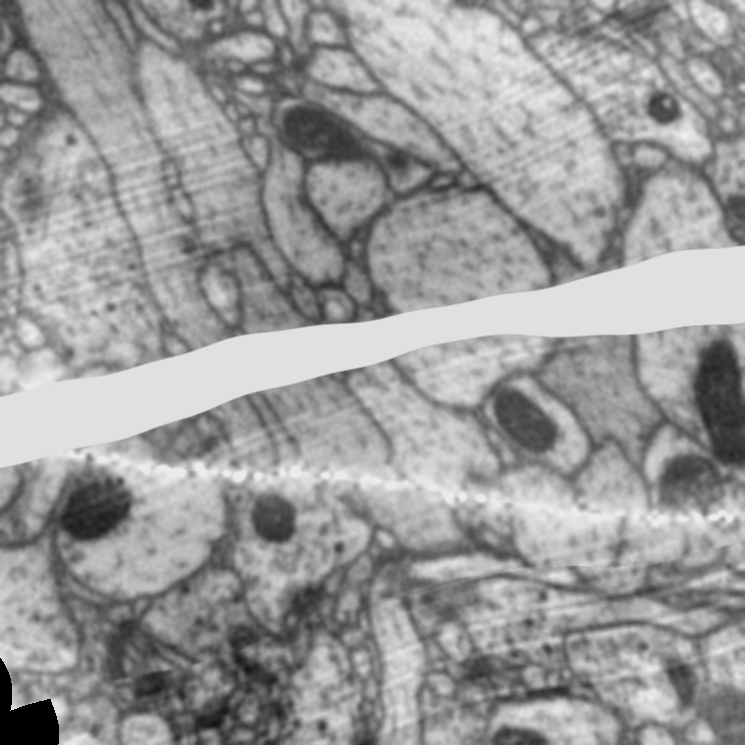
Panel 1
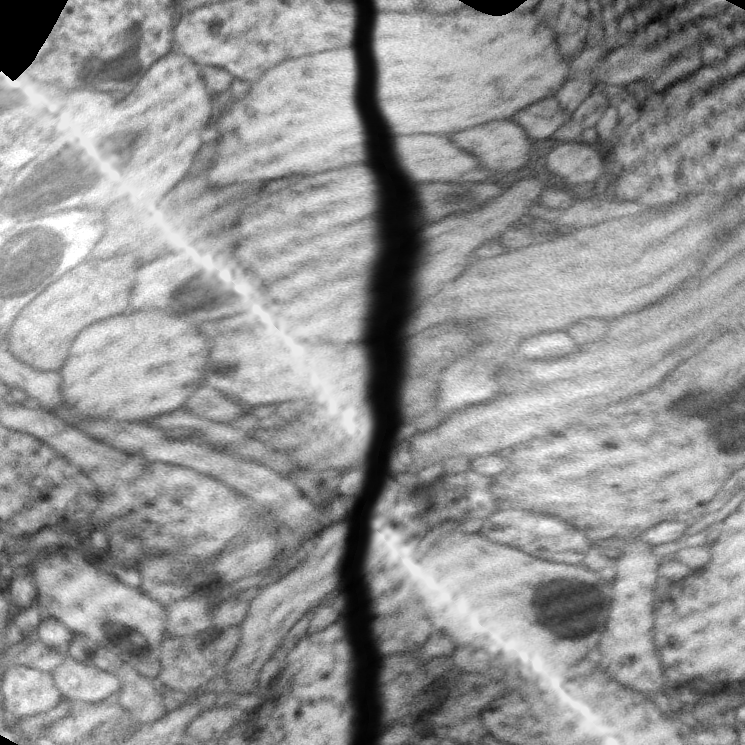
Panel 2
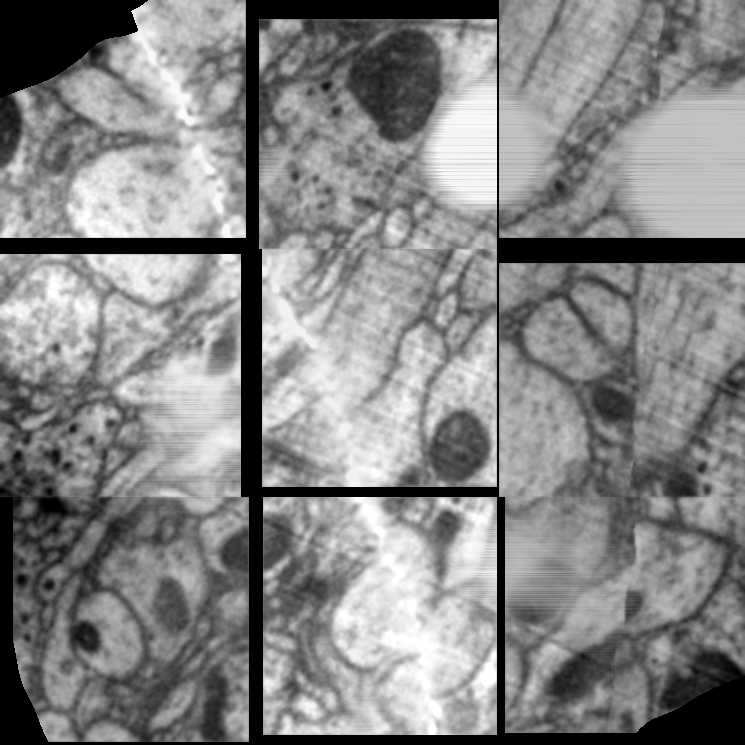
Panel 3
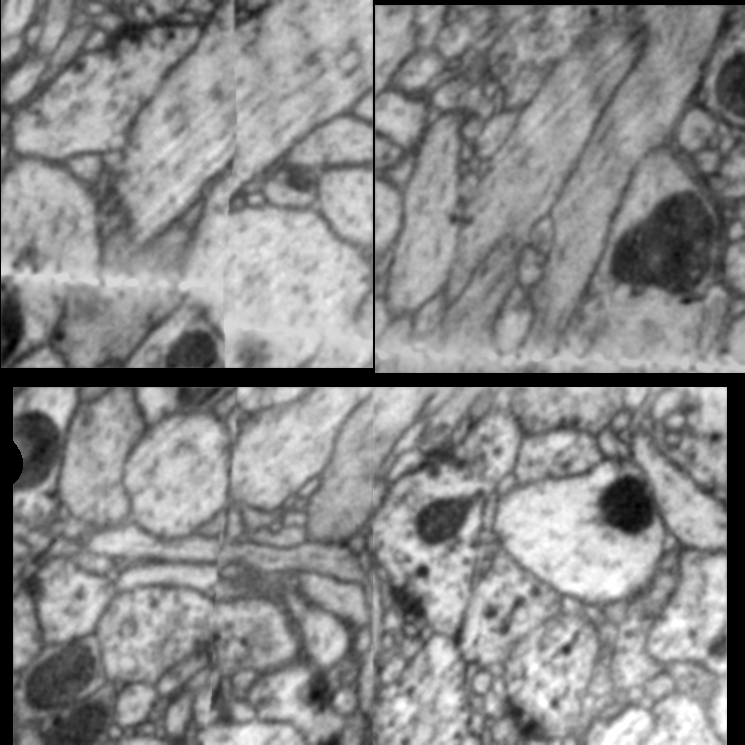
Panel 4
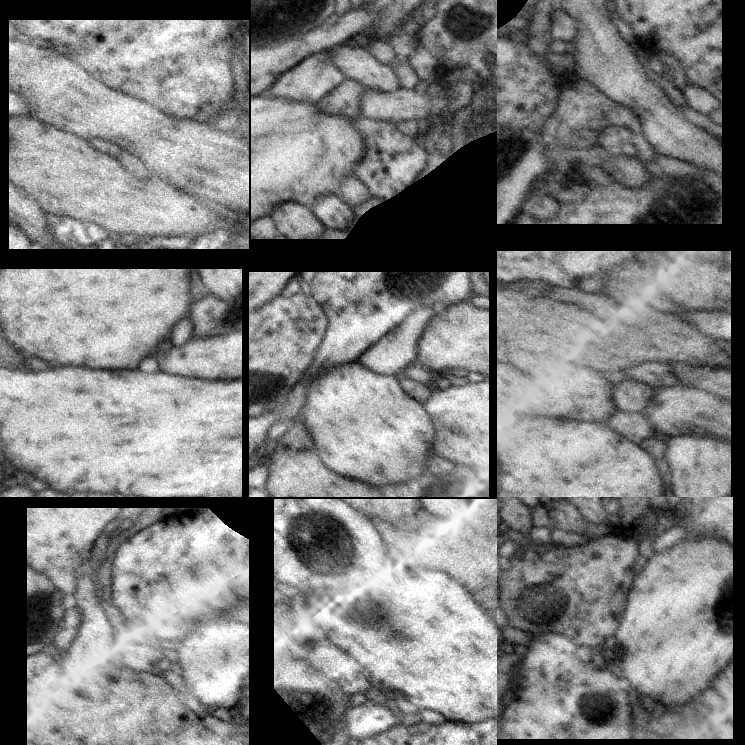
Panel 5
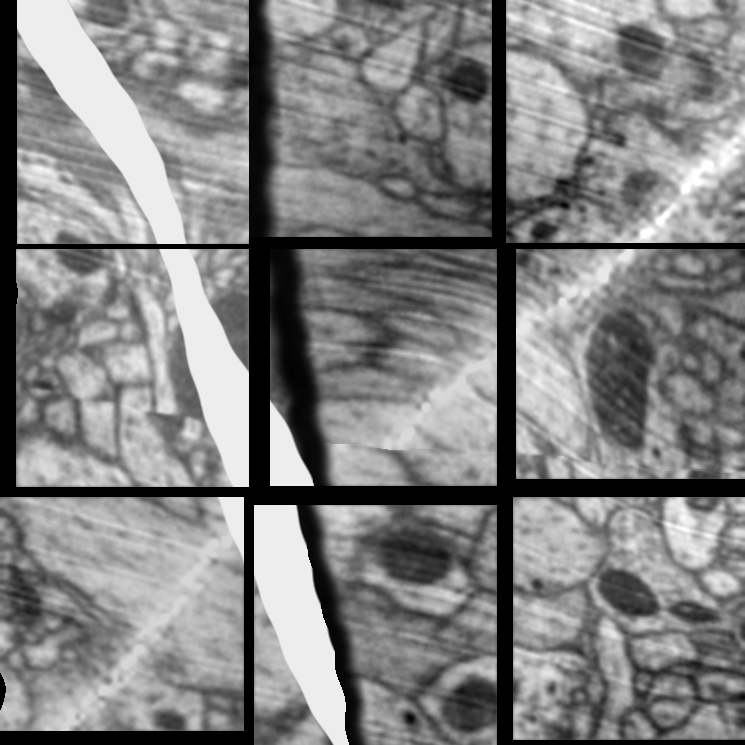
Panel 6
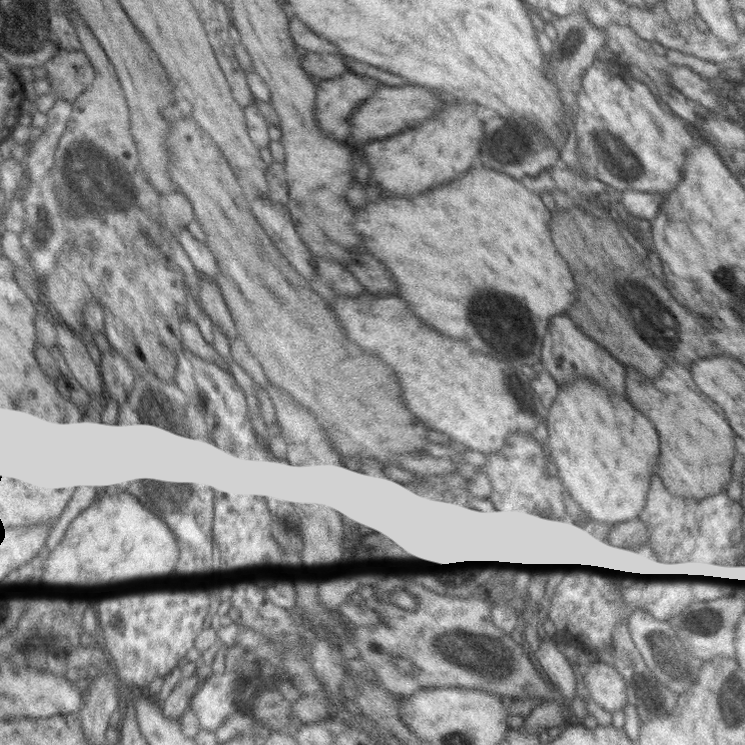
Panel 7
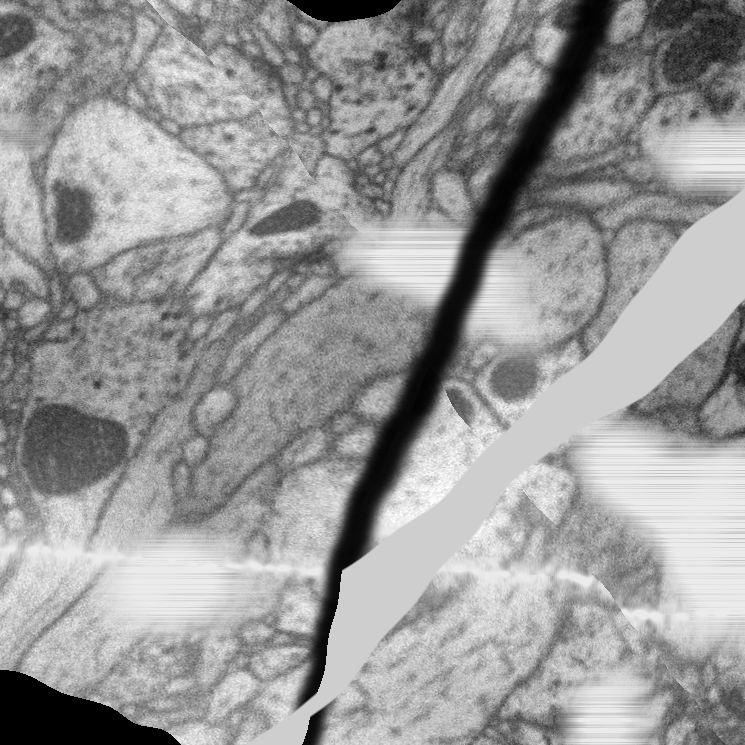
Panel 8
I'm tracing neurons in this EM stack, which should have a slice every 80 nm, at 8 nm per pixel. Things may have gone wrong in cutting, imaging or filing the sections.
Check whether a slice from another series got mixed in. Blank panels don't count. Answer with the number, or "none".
none

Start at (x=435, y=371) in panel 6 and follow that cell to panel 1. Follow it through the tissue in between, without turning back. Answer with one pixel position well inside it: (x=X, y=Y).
(x=337, y=308)

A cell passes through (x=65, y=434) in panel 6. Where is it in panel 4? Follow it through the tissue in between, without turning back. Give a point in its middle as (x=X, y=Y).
(x=414, y=74)

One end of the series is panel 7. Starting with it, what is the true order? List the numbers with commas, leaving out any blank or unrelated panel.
7, 3, 8, 4, 2, 1, 5, 6

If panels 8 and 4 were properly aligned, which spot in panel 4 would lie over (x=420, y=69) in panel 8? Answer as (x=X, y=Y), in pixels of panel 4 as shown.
(x=384, y=744)

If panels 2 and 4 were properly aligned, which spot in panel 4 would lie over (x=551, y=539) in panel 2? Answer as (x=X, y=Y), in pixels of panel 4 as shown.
(x=572, y=449)

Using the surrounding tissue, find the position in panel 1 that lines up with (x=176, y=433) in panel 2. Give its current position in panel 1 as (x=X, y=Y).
(x=505, y=556)

